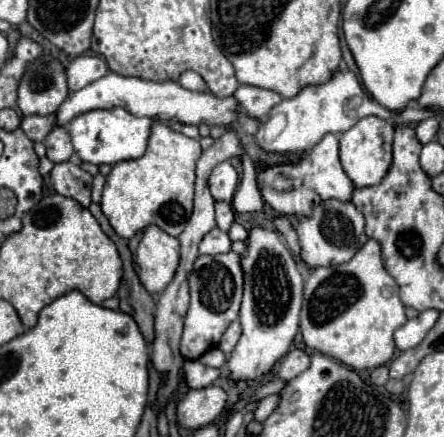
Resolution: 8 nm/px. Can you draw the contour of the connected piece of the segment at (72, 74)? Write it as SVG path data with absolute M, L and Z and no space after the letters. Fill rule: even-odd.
M79 55L71 61L67 67L67 85L69 85L69 95L73 91L83 89L85 85L101 79L107 73L107 63L99 55Z

